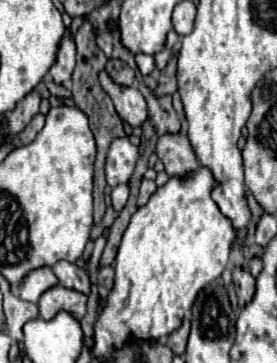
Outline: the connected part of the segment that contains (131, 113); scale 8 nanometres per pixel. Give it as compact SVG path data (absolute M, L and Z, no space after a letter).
M101 72L99 80L103 84L103 90L109 92L117 114L131 126L143 126L143 122L149 118L147 102L143 98L143 94L133 86L123 88L123 86L111 84L111 78L107 76L107 72Z

